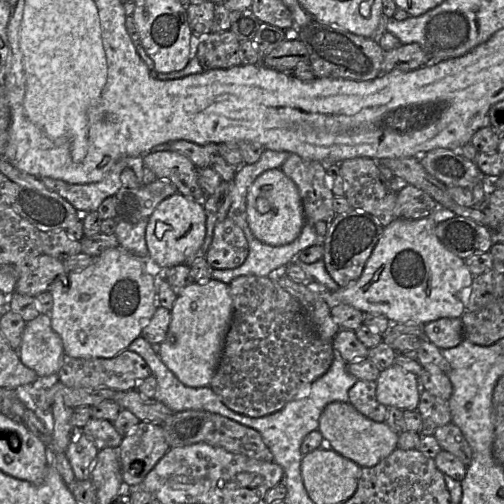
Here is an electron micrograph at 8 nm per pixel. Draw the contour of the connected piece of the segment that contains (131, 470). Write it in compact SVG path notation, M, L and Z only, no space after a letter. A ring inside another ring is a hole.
M140 421L118 447L123 483L141 483L169 449L162 426Z

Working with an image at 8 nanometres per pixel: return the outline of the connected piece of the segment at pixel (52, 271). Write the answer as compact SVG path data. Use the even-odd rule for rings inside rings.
M40 254L32 260L29 267L22 268L15 291L32 297L50 291L53 284L67 275L62 261L47 254Z

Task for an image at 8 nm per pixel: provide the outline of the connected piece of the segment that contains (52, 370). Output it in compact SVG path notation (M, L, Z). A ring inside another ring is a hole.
M40 314L26 323L18 353L21 362L34 370L38 378L57 374L65 354L60 336L51 327L49 314Z

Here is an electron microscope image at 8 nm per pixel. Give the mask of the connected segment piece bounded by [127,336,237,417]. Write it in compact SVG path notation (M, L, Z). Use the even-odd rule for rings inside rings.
M140 336L127 348L145 360L151 374L156 378L155 400L167 406L173 413L200 410L221 416L234 417L237 414L227 408L209 387L192 388L183 385L161 361L158 348L158 345L150 344Z

